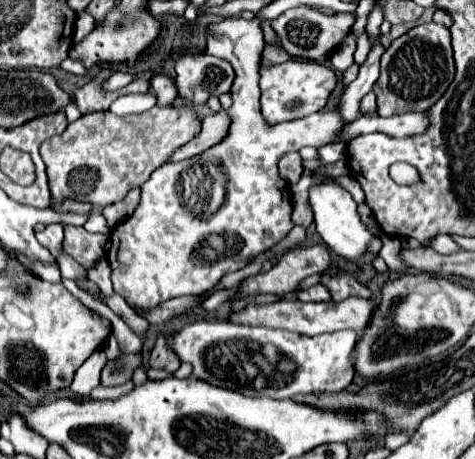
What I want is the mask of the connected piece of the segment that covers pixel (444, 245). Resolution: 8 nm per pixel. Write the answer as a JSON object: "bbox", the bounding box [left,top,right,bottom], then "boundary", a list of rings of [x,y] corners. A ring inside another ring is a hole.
{"bbox":[427,234,459,254],"boundary":[[[439,234],[439,236],[431,238],[431,242],[427,246],[433,248],[435,252],[439,252],[439,254],[453,254],[453,252],[459,250],[459,246],[449,236],[445,236],[445,234]]]}

